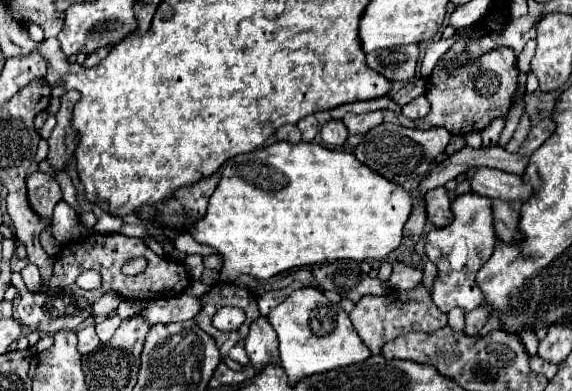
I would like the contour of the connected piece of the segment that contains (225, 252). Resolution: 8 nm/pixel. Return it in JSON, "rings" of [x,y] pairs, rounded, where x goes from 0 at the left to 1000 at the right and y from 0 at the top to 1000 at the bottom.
{"rings":[[[486,361],[486,366],[472,371],[472,376],[462,376],[462,381],[451,381],[451,386],[441,386],[441,391],[413,396],[409,407],[402,407],[388,427],[388,463],[385,463],[385,473],[378,478],[378,488],[367,504],[360,555],[350,560],[329,596],[346,621],[357,621],[357,627],[367,627],[367,632],[381,637],[381,647],[392,662],[392,683],[385,693],[385,719],[388,724],[406,724],[420,698],[434,698],[434,703],[441,703],[448,714],[472,714],[472,708],[479,708],[486,698],[497,698],[503,688],[514,688],[514,683],[570,673],[570,668],[587,668],[587,662],[619,662],[619,668],[671,662],[699,621],[703,586],[706,586],[706,570],[710,570],[717,540],[720,540],[720,499],[706,478],[671,458],[668,448],[661,448],[650,432],[643,432],[640,422],[633,422],[615,391],[591,386],[591,381],[573,381],[573,376],[563,376],[556,366],[490,366]]]}

